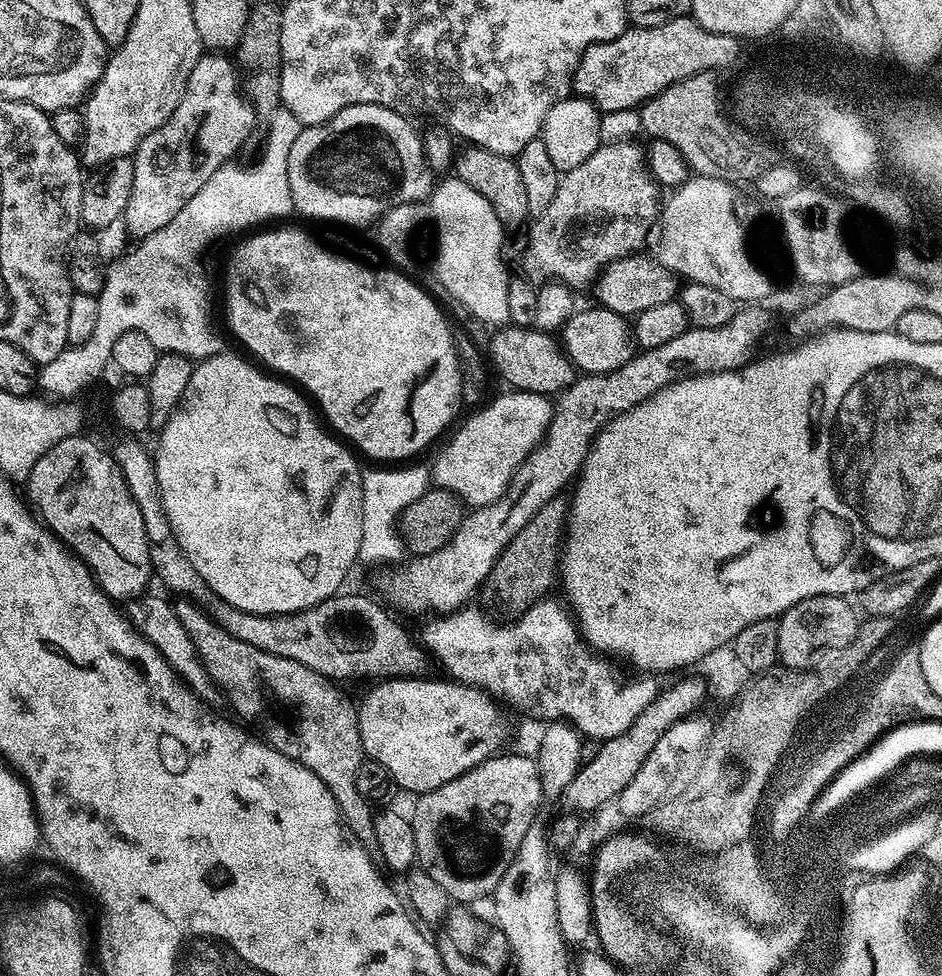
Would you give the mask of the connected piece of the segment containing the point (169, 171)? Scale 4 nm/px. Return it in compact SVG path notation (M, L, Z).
M204 54L201 55L200 60L194 66L194 70L188 79L186 90L182 94L182 98L178 102L178 106L174 110L174 114L170 114L170 118L162 126L158 126L158 130L154 130L149 134L145 140L136 148L132 161L134 162L134 186L130 190L130 202L126 206L124 215L122 217L123 223L128 223L130 231L136 235L136 238L143 238L154 234L158 230L162 230L170 222L170 218L174 218L174 214L178 214L178 210L182 210L182 206L186 206L186 202L190 202L190 198L194 198L194 194L198 194L198 190L202 190L202 186L206 186L206 178L210 178L210 174L214 174L214 170L218 170L223 164L229 163L233 159L232 156L244 143L248 140L248 135L252 132L252 127L258 121L258 112L254 104L247 95L240 93L240 86L242 90L242 76L236 73L236 68L227 60L227 55L224 54Z

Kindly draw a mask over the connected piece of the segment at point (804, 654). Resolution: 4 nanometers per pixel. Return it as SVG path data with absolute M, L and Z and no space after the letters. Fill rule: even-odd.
M814 595L781 613L778 620L779 661L792 666L808 666L814 660L829 654L834 648L850 642L858 630L860 616L855 605L847 597L838 595Z

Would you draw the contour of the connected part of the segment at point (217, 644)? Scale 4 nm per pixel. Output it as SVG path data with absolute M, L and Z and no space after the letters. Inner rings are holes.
M180 598L175 601L174 607L178 622L182 622L188 637L194 642L197 655L204 668L207 669L209 677L215 683L217 680L228 691L228 698L240 715L244 716L248 712L248 688L268 688L268 696L273 700L273 704L268 708L268 720L272 725L268 728L268 736L266 735L267 743L278 749L279 752L285 752L291 760L297 760L302 766L306 766L314 774L318 774L318 778L322 778L322 782L326 782L326 790L330 790L330 794L334 794L334 802L338 802L340 818L344 821L345 826L352 831L354 838L358 838L358 842L362 842L364 849L373 858L379 857L378 838L374 834L374 822L376 821L374 808L366 798L362 798L362 794L358 794L358 766L366 757L358 730L357 705L351 704L342 693L338 692L337 685L329 677L302 666L302 662L294 662L290 658L281 656L269 656L262 649L234 638L229 632L222 630L222 626L218 626L206 610L195 601ZM287 696L304 697L297 702L296 708L291 708L290 705L283 704L283 700Z

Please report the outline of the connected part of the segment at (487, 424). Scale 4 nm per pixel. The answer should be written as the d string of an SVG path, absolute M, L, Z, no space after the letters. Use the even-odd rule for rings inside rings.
M508 390L505 396L490 400L451 433L452 441L430 470L435 487L450 490L473 509L485 508L505 496L516 471L547 436L554 413L553 401L537 392Z

